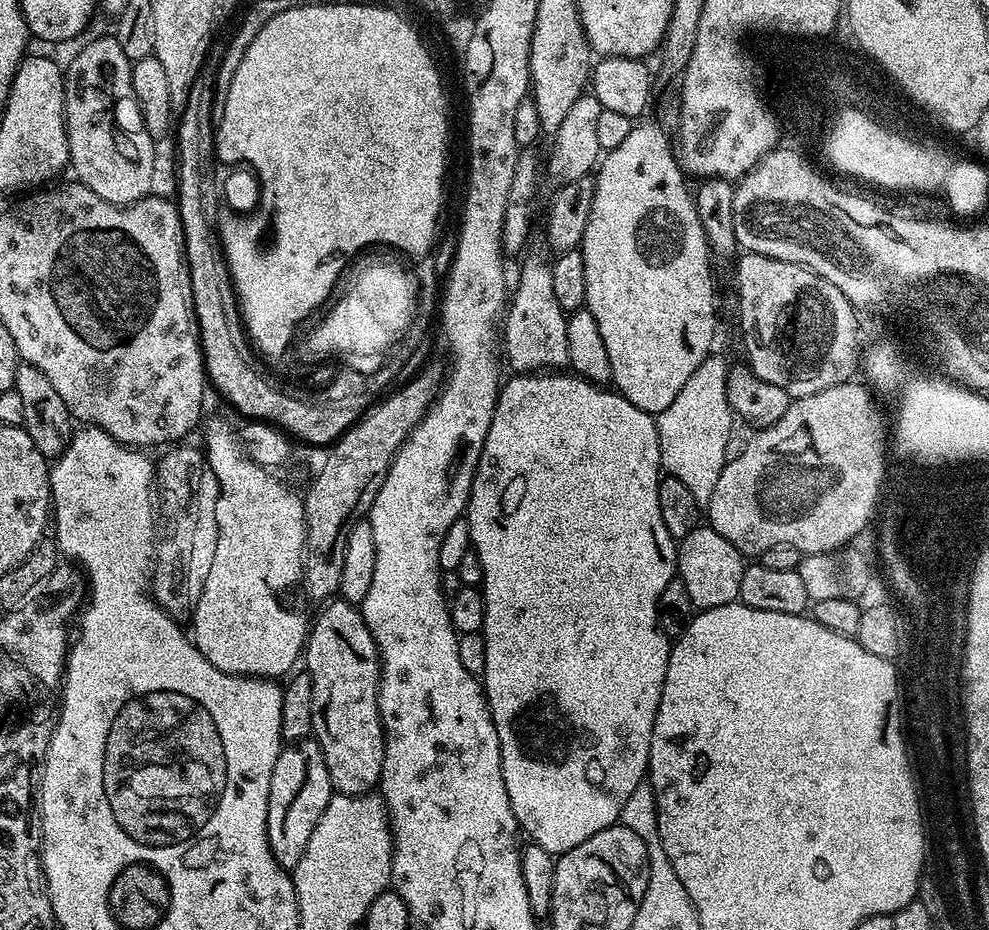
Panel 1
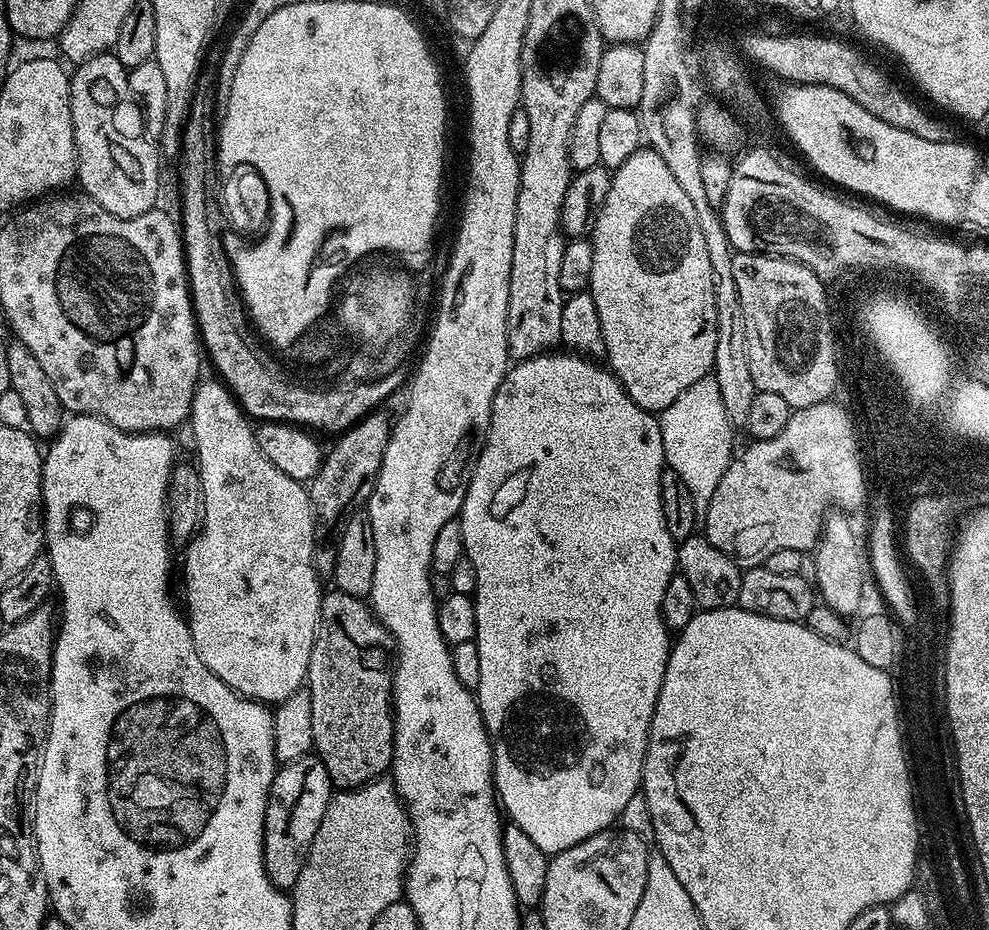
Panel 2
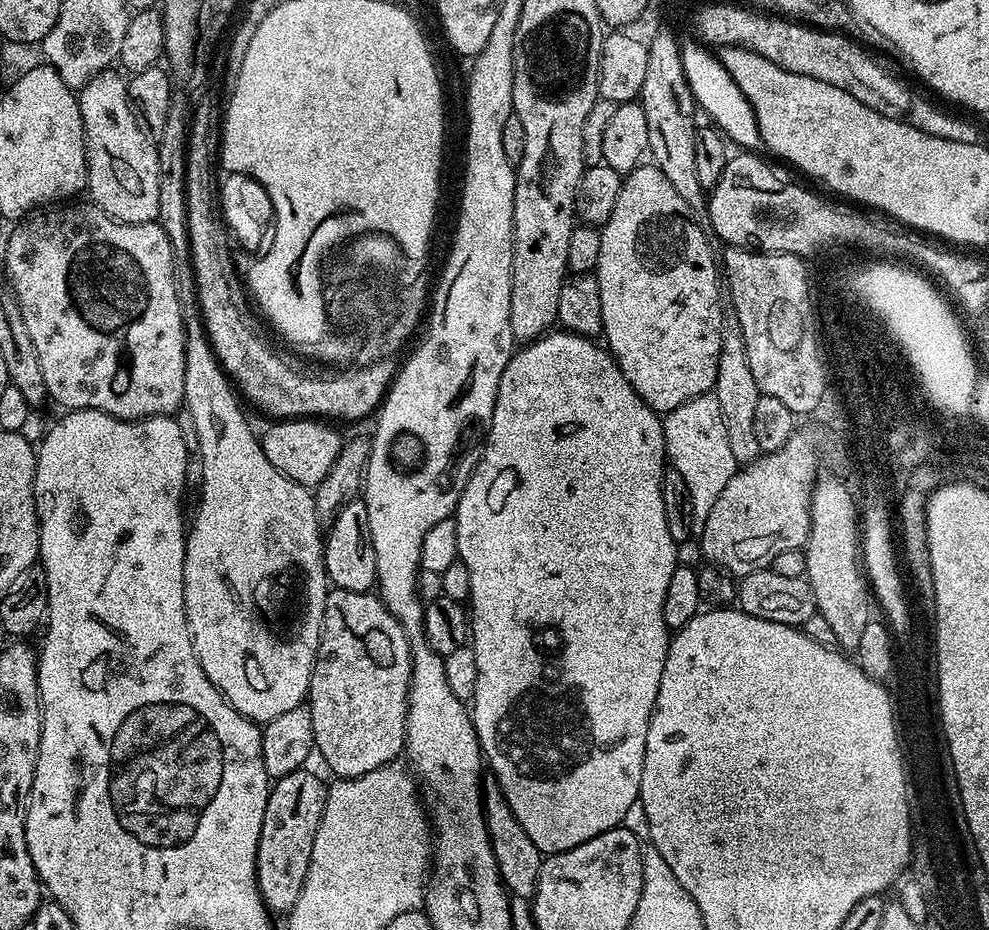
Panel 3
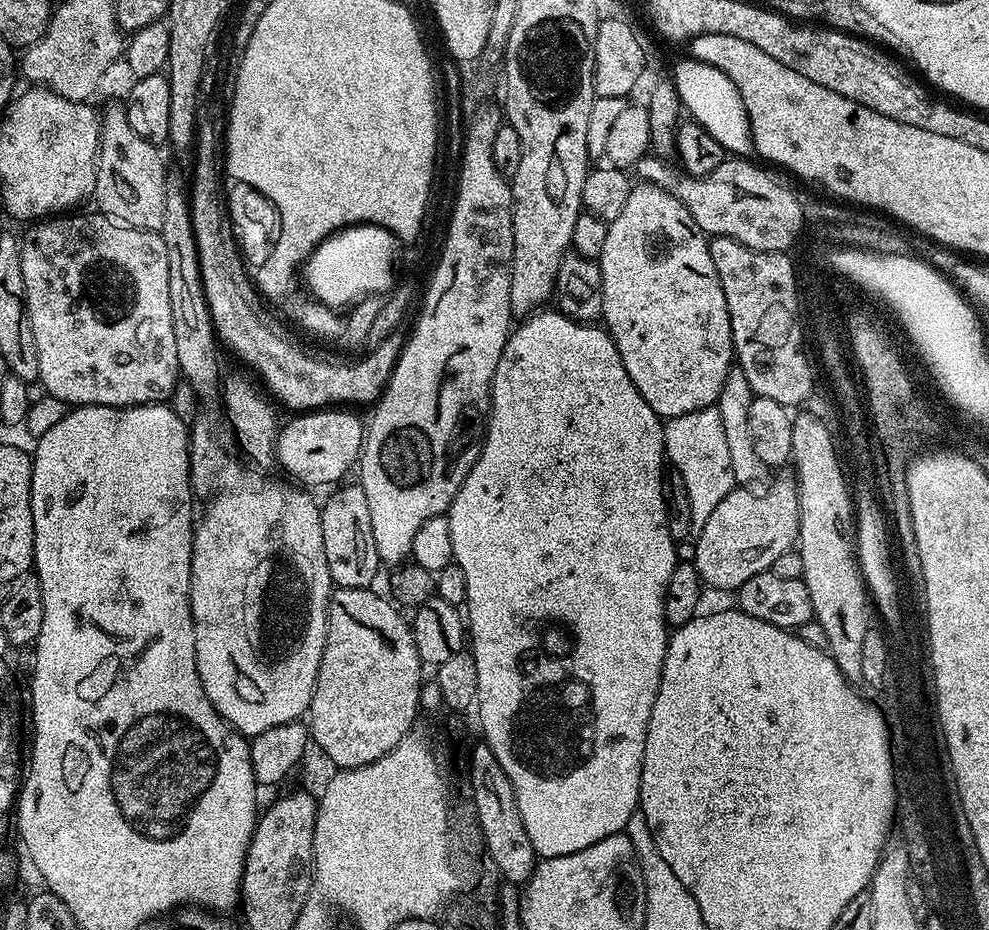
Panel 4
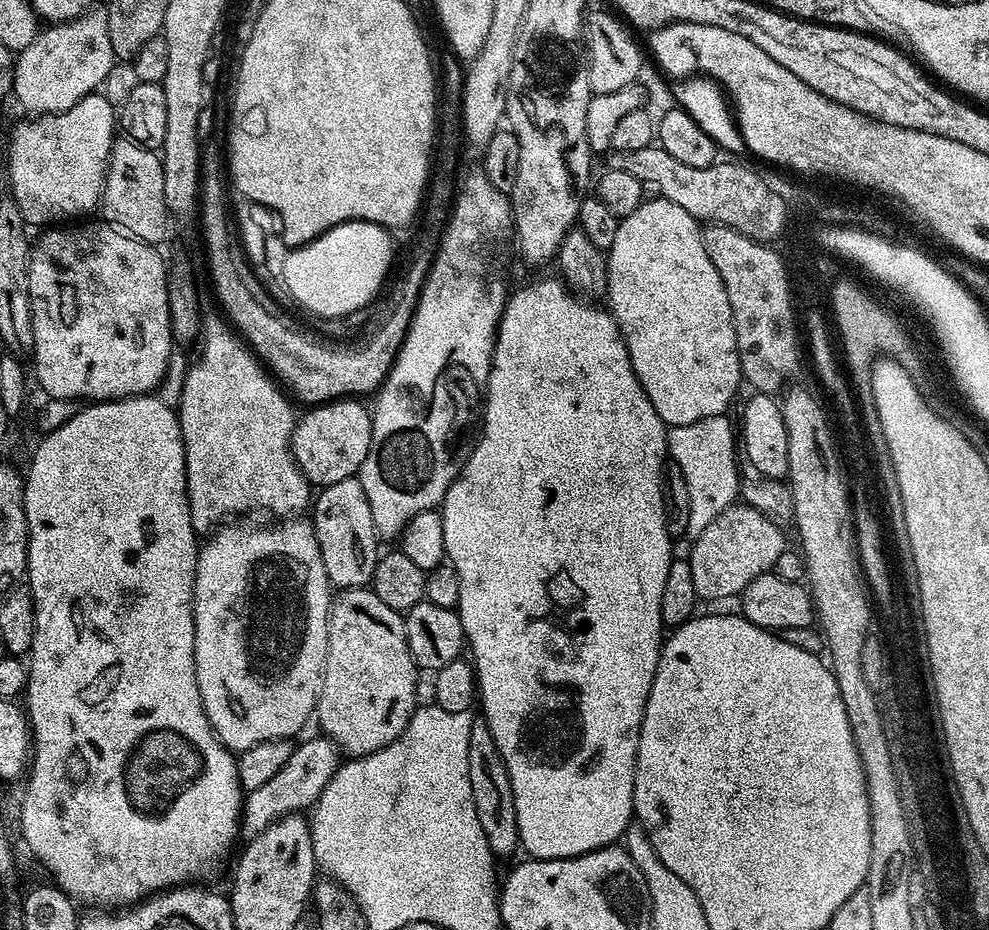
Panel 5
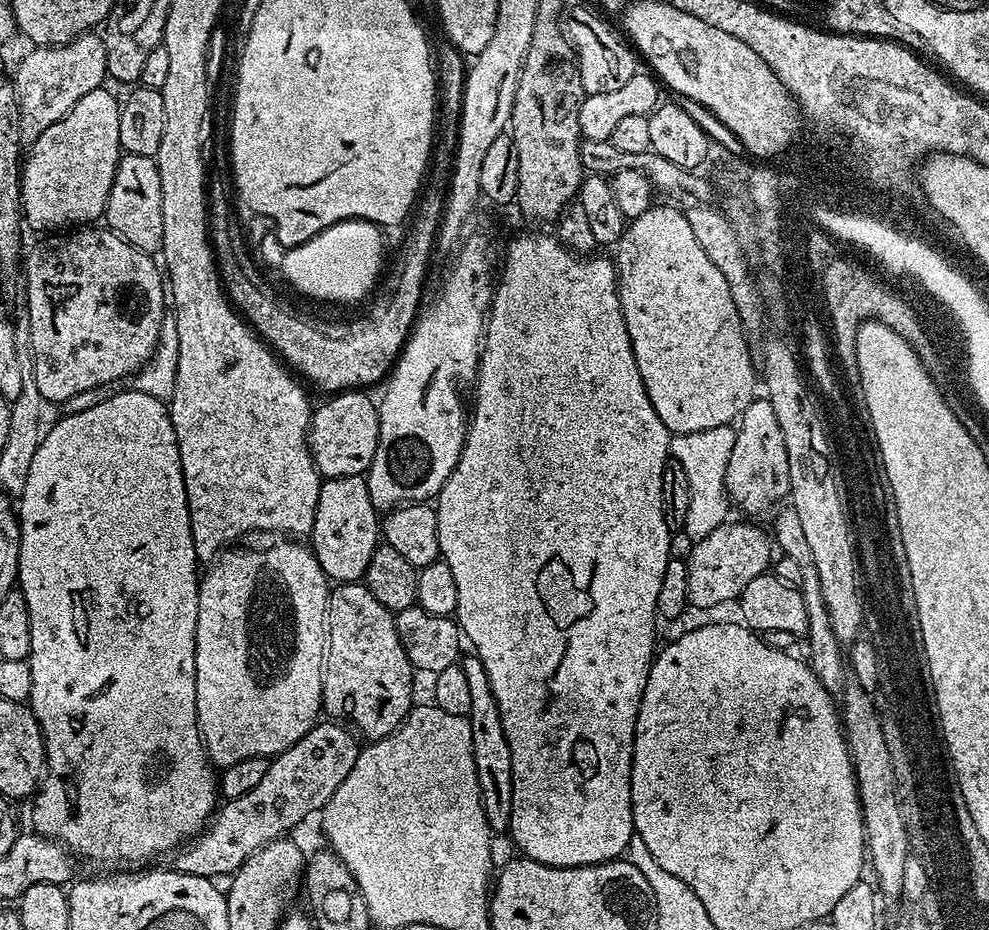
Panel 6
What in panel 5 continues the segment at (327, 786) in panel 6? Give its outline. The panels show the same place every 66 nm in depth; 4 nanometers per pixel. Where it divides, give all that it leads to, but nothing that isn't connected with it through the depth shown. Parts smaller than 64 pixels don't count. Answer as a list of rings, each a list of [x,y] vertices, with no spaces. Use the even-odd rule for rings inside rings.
[[[316,734],[313,740],[305,744],[297,743],[293,747],[290,758],[270,782],[258,786],[258,790],[247,793],[240,814],[240,832],[245,837],[251,838],[262,834],[266,826],[274,821],[281,820],[283,816],[303,813],[315,805],[316,800],[326,790],[330,778],[335,774],[342,763],[342,753],[333,740],[323,734]],[[305,808],[305,810],[303,809]]]

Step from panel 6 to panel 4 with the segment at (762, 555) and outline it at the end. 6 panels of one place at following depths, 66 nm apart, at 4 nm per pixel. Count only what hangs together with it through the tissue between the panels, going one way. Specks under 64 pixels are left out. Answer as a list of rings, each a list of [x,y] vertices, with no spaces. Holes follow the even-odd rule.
[[[773,479],[764,489],[761,496],[755,496],[755,491],[744,486],[733,488],[722,502],[718,502],[718,507],[714,509],[714,514],[702,526],[702,530],[695,537],[696,545],[695,566],[700,575],[701,581],[712,588],[721,588],[722,591],[739,590],[742,585],[747,584],[754,574],[767,572],[771,569],[774,558],[778,554],[786,554],[793,551],[800,535],[800,495],[796,493],[795,479],[788,480]]]

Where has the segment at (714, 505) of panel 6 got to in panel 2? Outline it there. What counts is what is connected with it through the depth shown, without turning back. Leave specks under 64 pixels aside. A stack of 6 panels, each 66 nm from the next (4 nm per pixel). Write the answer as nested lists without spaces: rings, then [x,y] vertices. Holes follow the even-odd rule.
[[[709,374],[698,378],[694,386],[682,390],[682,394],[659,413],[658,419],[664,463],[682,478],[682,483],[690,490],[690,498],[694,498],[697,513],[703,514],[708,511],[710,498],[714,498],[714,490],[718,490],[718,482],[722,482],[722,474],[726,474],[734,459],[734,425],[723,406],[722,393],[714,376]]]

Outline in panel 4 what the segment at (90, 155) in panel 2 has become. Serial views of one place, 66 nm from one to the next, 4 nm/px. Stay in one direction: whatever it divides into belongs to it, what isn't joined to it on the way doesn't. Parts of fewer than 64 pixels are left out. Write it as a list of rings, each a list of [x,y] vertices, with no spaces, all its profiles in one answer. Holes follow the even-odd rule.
[[[119,103],[100,112],[100,151],[96,154],[94,200],[100,203],[99,211],[103,215],[130,228],[160,231],[166,175],[160,152],[157,145],[134,134],[128,115]]]

